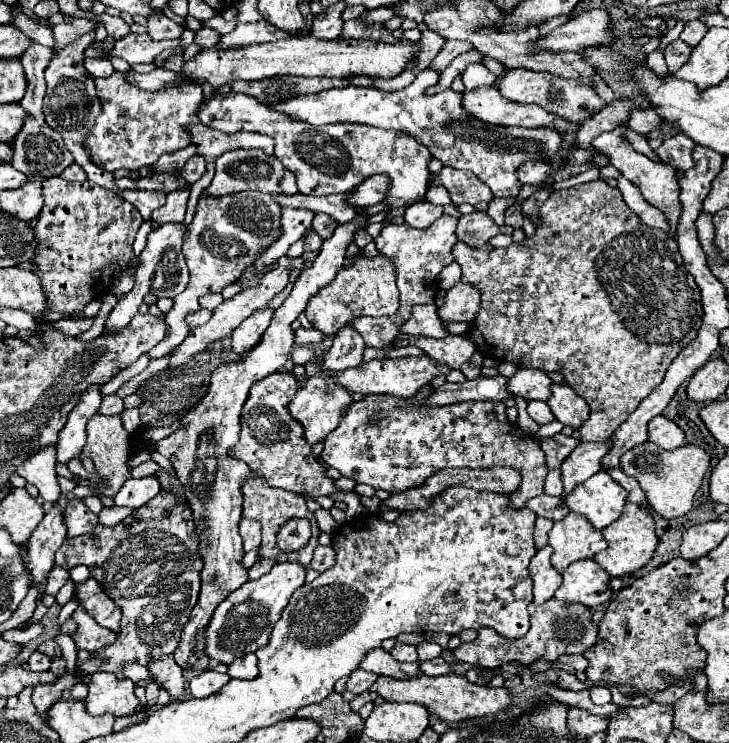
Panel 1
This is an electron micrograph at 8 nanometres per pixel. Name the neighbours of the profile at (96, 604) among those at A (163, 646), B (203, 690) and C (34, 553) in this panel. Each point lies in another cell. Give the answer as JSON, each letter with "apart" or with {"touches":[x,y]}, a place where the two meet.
{"A":{"touches":[111,599]},"B":"apart","C":"apart"}

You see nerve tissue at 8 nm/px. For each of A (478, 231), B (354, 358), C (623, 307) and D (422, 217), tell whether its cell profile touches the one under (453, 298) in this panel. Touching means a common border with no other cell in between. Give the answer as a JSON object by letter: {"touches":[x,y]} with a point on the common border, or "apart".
{"A":"apart","B":"apart","C":{"touches":[479,295]},"D":"apart"}

